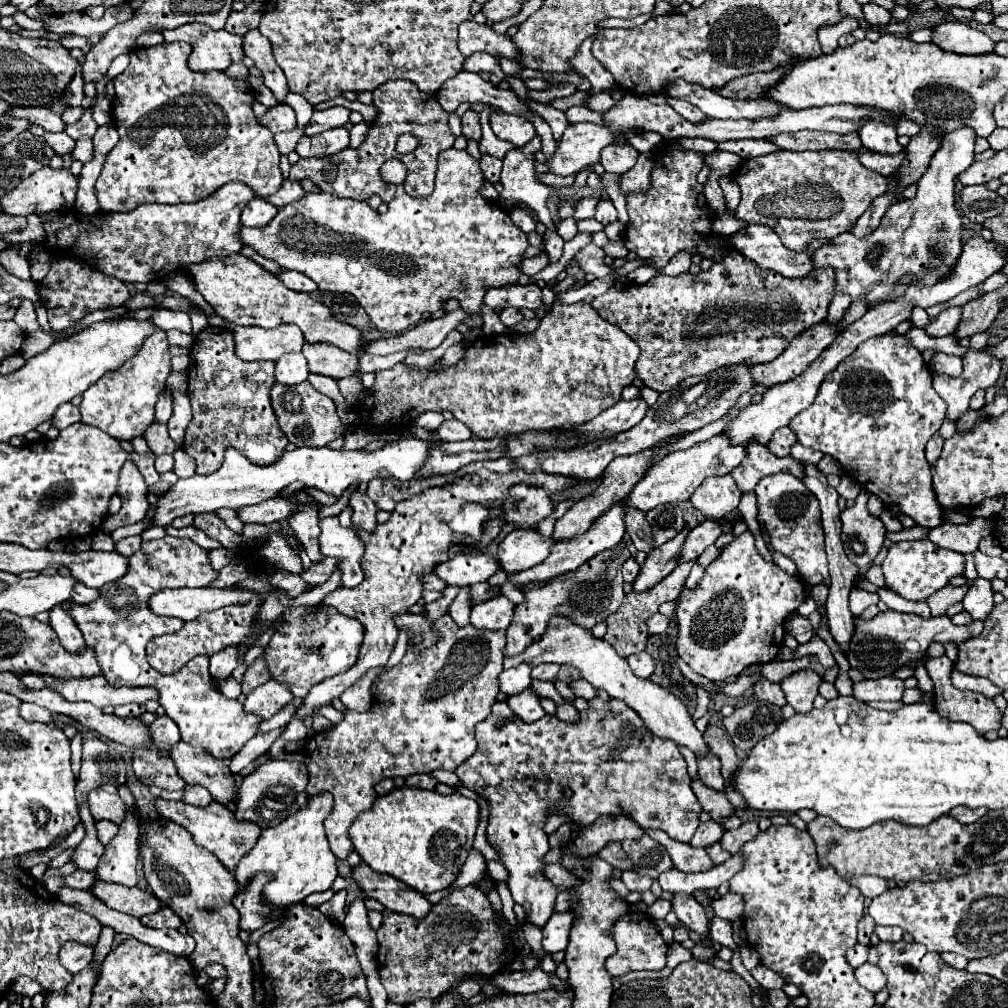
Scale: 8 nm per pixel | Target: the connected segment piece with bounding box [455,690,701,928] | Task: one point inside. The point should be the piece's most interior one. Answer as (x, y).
(612, 766)

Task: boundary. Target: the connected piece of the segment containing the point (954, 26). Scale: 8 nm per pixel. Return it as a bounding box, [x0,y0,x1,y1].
[933,22,995,54]

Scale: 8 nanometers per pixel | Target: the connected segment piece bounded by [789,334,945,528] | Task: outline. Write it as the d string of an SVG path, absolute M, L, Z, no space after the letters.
M883 334L883 336L871 338L871 340L863 342L863 344L859 344L857 350L855 350L847 360L843 360L833 372L829 372L829 374L825 376L823 384L821 384L821 390L819 390L815 402L813 402L807 410L801 410L801 414L797 414L797 416L793 418L793 422L789 424L789 428L793 428L793 432L797 434L799 444L803 444L803 446L807 446L807 448L813 448L813 450L819 450L819 452L823 452L823 454L829 454L829 456L837 458L837 460L841 462L845 474L851 476L853 480L857 480L857 482L861 484L861 488L865 488L867 492L879 496L885 506L899 506L899 510L901 510L903 514L911 516L919 526L935 528L935 526L941 524L941 520L939 520L941 510L939 510L937 502L933 500L931 470L929 470L929 464L927 464L927 460L925 460L925 444L927 444L927 440L939 430L939 426L943 424L943 420L945 420L945 402L943 402L943 398L935 392L935 388L933 388L933 384L931 384L931 372L929 372L925 360L923 360L923 356L921 356L917 350L913 350L913 346L909 346L909 342L905 342L903 336Z

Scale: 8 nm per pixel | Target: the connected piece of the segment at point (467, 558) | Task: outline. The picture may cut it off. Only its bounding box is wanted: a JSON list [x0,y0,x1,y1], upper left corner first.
[433,554,499,586]

